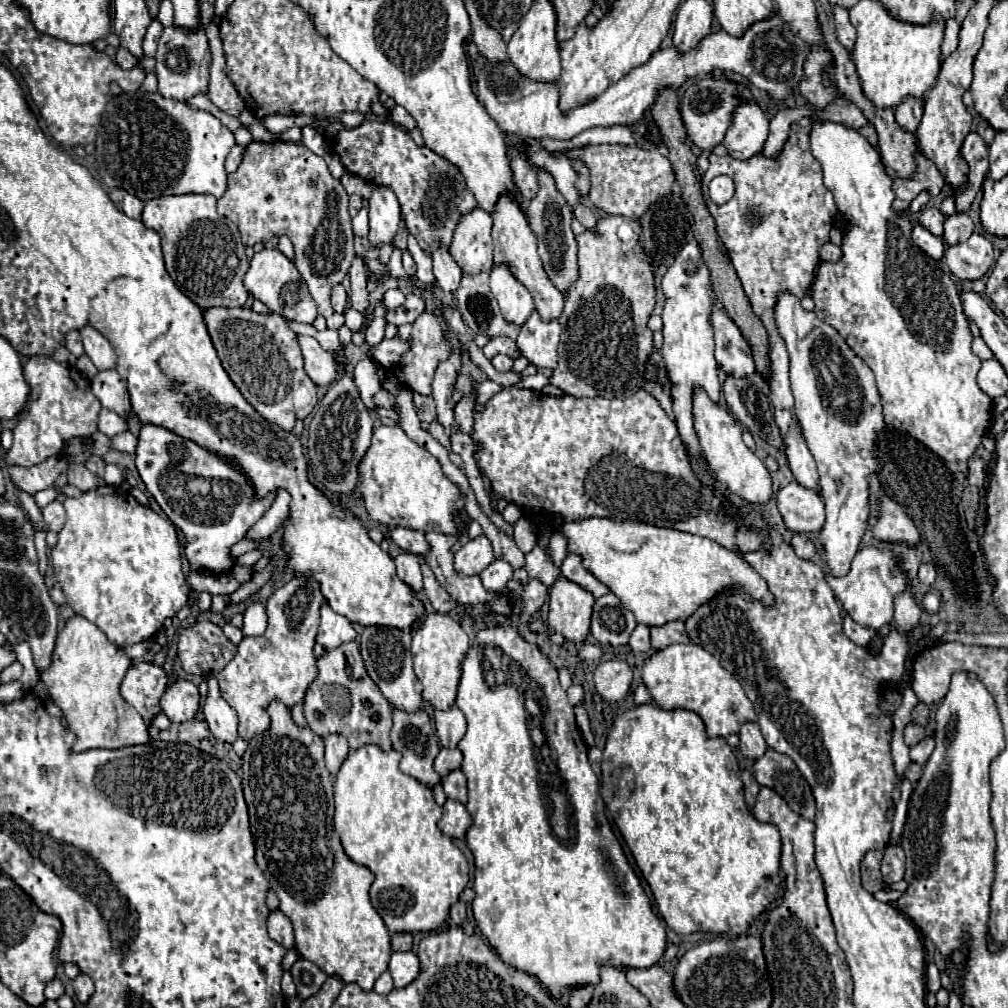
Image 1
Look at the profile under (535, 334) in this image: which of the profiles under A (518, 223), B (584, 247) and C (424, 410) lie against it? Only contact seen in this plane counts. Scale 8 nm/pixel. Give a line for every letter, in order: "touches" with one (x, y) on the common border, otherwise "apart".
A: touches (542, 319)
B: touches (558, 344)
C: apart

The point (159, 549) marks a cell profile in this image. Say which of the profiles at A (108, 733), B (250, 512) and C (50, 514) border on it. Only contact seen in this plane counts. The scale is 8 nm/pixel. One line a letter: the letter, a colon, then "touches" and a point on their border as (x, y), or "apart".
A: touches (98, 628)
B: touches (169, 520)
C: touches (65, 518)

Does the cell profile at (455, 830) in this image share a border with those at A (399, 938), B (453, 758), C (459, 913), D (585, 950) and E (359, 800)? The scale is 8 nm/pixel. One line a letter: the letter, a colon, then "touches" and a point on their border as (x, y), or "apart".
A: apart
B: apart
C: apart
D: touches (471, 819)
E: touches (439, 827)

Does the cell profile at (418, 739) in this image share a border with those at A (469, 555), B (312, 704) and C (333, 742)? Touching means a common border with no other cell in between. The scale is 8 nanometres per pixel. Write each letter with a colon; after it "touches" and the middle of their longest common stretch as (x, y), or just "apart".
A: apart
B: touches (391, 728)
C: apart

